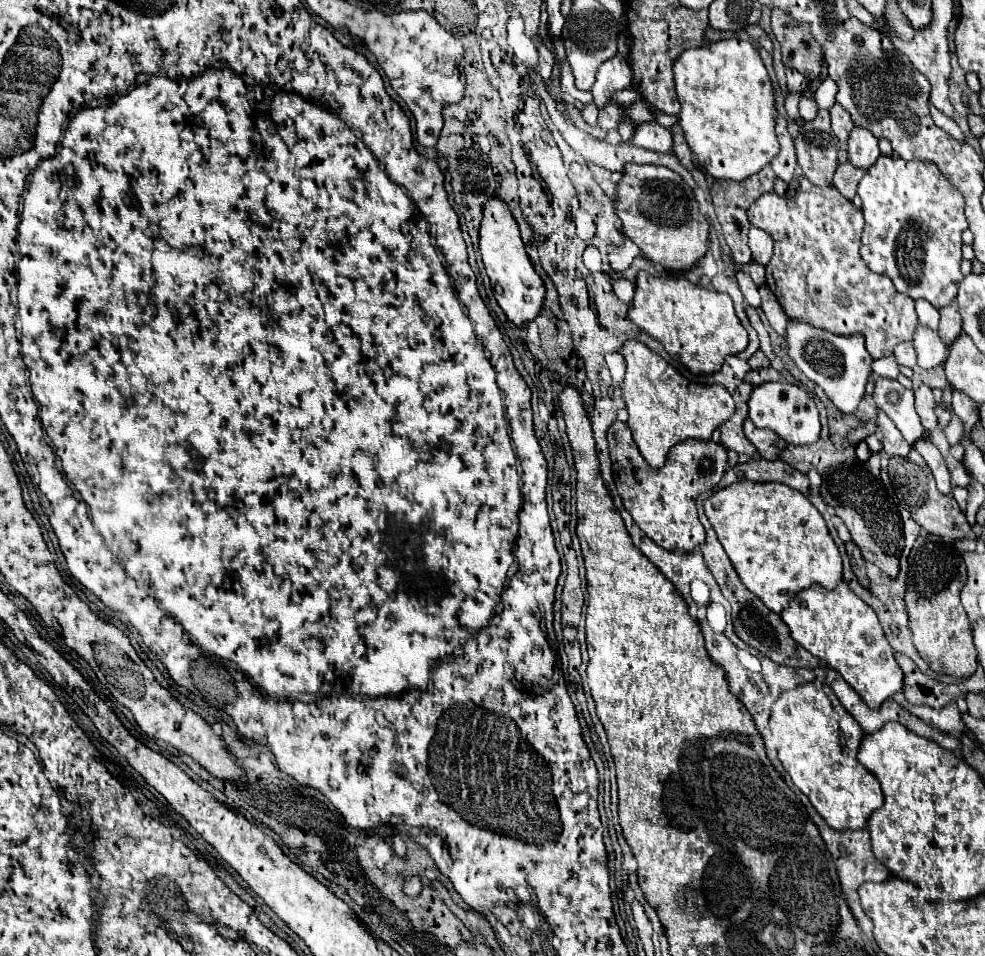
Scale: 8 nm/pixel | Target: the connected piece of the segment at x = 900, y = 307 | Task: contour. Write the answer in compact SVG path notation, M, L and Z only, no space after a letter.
M800 177L794 197L784 199L774 191L764 193L748 209L748 219L774 239L774 255L766 265L766 283L790 319L808 321L810 325L836 335L862 333L872 359L888 357L898 343L912 339L912 333L918 325L914 301L908 295L896 291L894 283L886 275L876 275L860 259L860 235L864 229L862 211L856 209L852 201L844 199L836 187L816 187L808 179Z

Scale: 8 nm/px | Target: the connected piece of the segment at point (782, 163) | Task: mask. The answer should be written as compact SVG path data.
M780 115L776 117L776 135L780 141L780 153L774 157L770 165L782 181L790 183L794 179L794 169L796 169L796 151L794 151L794 141L786 131L786 119Z

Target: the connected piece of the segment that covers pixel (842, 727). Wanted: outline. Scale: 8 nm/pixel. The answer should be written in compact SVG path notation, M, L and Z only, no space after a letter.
M804 683L786 691L772 707L770 729L778 739L778 757L790 773L792 783L810 799L822 819L834 829L866 829L868 817L882 807L884 795L878 779L858 761L858 747L862 741L862 727L836 699L834 691L822 683Z

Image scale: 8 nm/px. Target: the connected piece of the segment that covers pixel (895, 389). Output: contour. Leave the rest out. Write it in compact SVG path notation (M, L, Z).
M876 379L872 399L880 411L884 411L900 429L904 439L912 445L916 439L926 437L926 429L920 423L920 417L914 409L914 393L912 389L902 387L894 379Z

